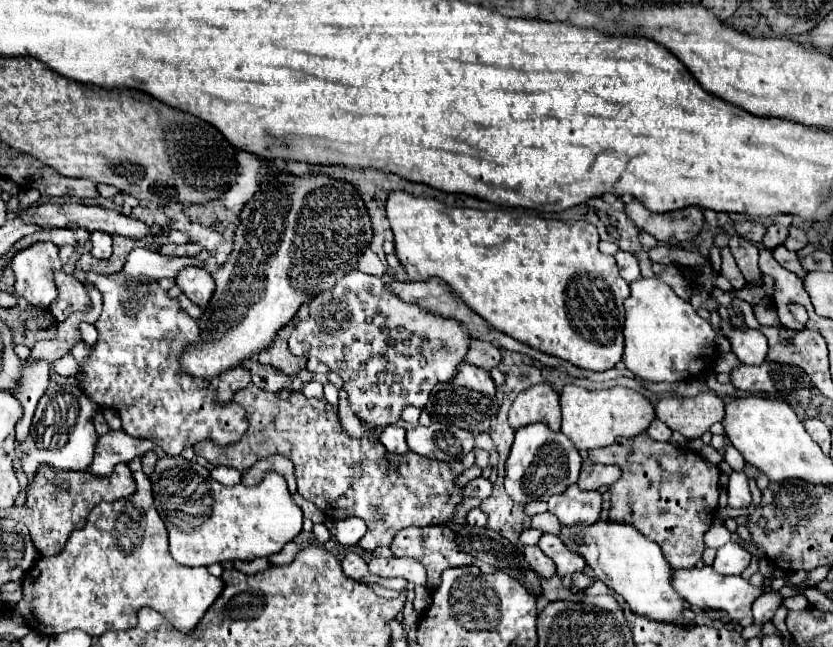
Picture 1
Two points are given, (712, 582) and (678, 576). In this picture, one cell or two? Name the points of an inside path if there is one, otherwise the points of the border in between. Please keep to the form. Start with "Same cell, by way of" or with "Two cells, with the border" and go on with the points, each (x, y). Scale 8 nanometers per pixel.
Same cell, by way of (695, 579)

